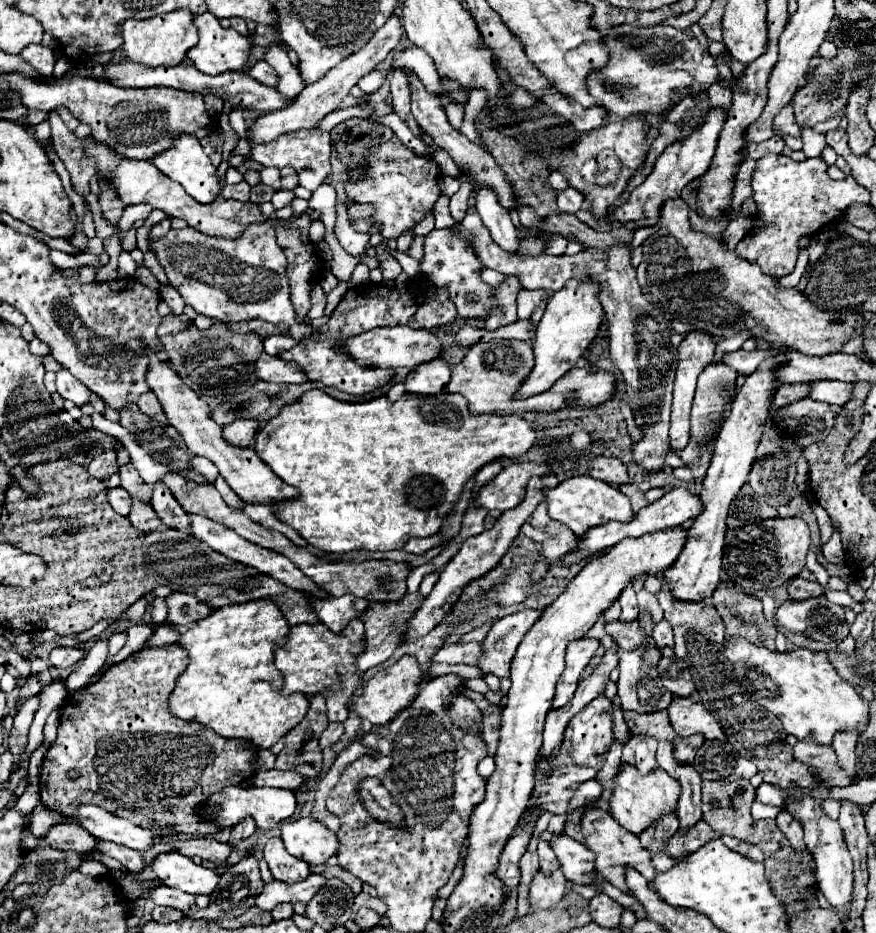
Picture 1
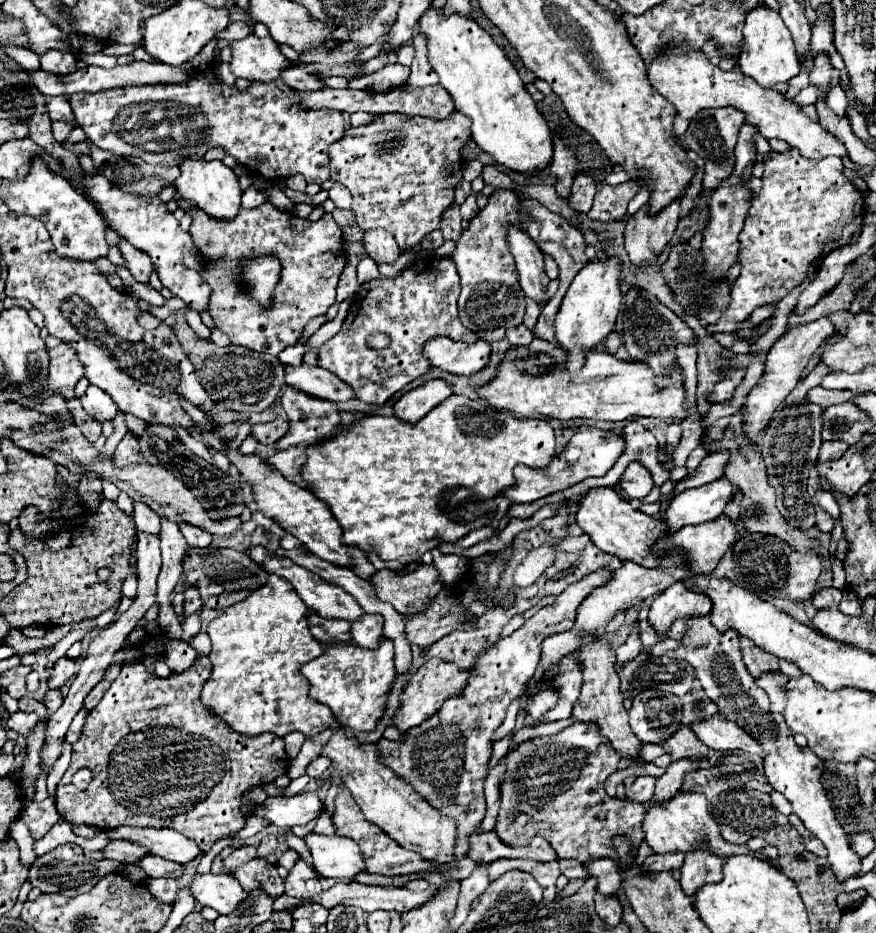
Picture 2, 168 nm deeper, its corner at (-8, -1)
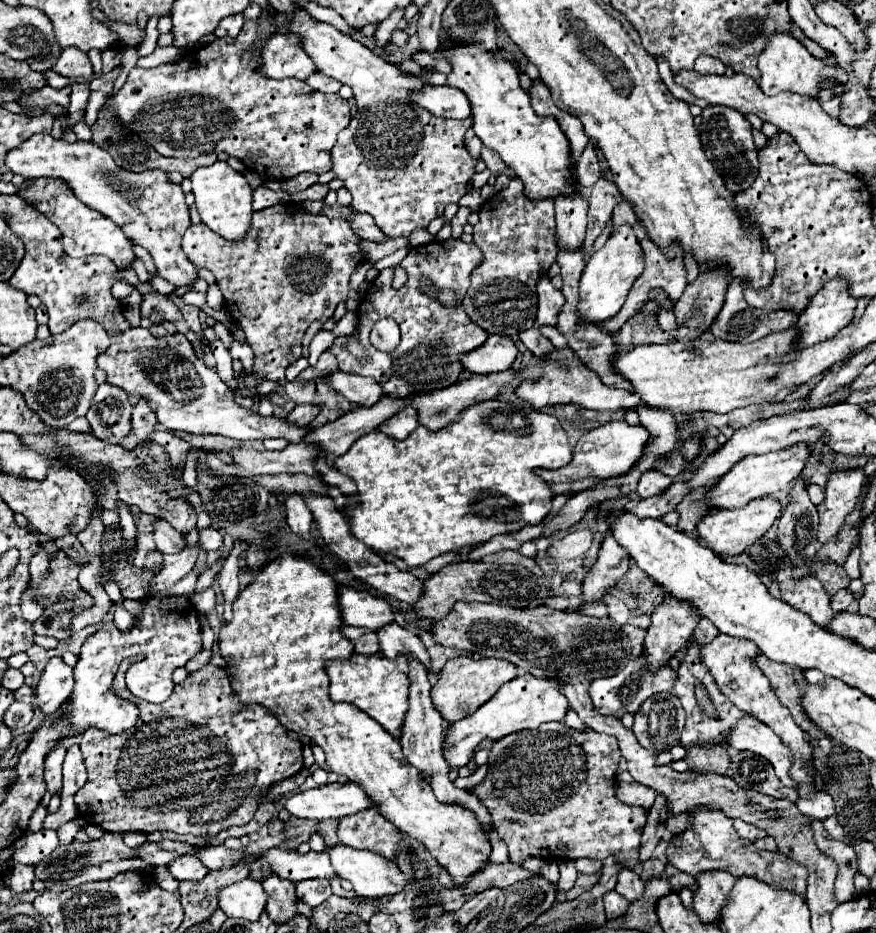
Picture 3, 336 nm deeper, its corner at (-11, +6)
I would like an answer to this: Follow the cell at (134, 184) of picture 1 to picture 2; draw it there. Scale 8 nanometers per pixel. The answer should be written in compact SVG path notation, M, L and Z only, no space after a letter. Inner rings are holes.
M179 193L175 199L193 215L189 233L203 259L203 277L213 291L209 311L217 329L227 333L233 345L277 357L285 347L297 343L307 321L325 315L335 303L335 287L347 257L343 257L341 229L329 213L313 223L291 211L281 211L271 203L263 203L255 209L239 209L235 221L211 221L205 213L193 211ZM261 255L273 255L281 261L279 283L267 307L247 297L247 289L241 287L243 263Z

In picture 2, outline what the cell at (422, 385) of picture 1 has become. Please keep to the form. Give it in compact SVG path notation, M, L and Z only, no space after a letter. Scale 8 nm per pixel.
M429 381L419 389L413 389L405 393L395 405L393 405L393 415L397 419L403 419L407 423L417 423L421 417L425 417L427 411L431 411L435 405L445 401L451 395L451 387L441 381Z

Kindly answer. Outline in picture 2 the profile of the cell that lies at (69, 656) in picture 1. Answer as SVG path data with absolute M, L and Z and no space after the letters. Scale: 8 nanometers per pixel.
M63 657L53 665L53 671L51 671L47 687L49 689L61 689L71 677L75 677L75 673L79 673L79 659L73 661L73 659Z

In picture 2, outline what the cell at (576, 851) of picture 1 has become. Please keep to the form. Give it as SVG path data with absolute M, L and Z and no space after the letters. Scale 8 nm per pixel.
M611 859L605 861L591 861L591 865L585 865L589 875L595 875L599 881L597 891L603 895L615 895L623 883L623 877L619 873L619 865Z

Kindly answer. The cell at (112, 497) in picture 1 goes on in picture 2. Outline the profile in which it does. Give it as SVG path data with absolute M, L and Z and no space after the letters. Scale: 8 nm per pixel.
M135 505L135 515L133 515L135 527L141 533L149 533L149 535L159 535L161 531L161 519L157 513L151 513L151 509L143 507L143 505Z

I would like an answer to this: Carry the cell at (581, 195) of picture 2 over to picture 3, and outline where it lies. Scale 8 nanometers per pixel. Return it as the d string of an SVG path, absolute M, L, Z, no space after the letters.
M592 142L584 148L584 152L582 152L582 156L580 156L578 164L576 164L576 178L578 178L578 184L582 188L586 188L586 190L590 190L598 182L598 178L600 178L598 158L596 158Z

